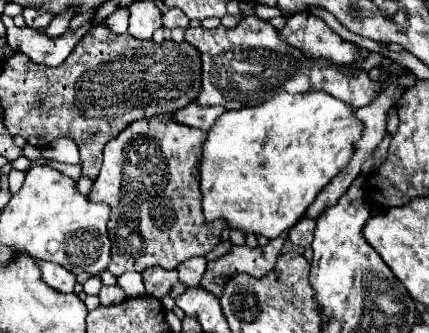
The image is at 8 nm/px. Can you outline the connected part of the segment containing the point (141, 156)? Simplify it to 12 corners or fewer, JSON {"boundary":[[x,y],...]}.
{"boundary":[[134,121],[106,143],[108,271],[176,269],[204,225],[204,131]]}

